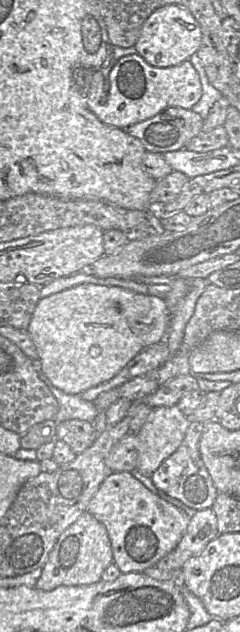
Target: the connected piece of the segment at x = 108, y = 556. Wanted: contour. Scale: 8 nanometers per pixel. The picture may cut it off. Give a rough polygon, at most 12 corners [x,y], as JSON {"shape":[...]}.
{"shape":[[85,511],[58,537],[35,587],[96,583],[107,528]]}

